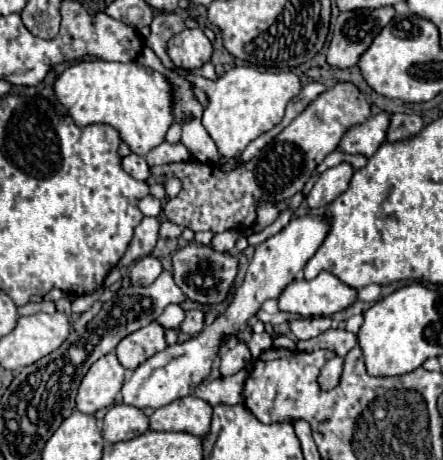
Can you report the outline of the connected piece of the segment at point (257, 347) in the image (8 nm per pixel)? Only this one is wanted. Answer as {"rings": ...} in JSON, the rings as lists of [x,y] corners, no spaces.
{"rings":[[[266,331],[260,333],[260,335],[252,335],[252,339],[248,341],[248,349],[250,349],[250,353],[252,353],[254,359],[260,357],[260,353],[268,351],[270,347],[272,347],[272,337]]]}

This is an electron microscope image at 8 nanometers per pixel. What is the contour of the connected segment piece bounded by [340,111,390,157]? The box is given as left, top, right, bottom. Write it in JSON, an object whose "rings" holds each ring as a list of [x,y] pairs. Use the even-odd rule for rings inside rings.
{"rings":[[[378,113],[374,117],[370,117],[366,123],[352,127],[340,141],[340,149],[344,153],[360,153],[366,157],[372,157],[372,153],[376,153],[376,149],[386,141],[386,133],[388,133],[388,121],[390,121],[390,113]]]}

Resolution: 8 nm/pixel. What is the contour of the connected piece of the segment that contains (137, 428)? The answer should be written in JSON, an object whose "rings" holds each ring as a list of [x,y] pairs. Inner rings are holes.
{"rings":[[[114,405],[102,419],[102,435],[110,443],[128,441],[148,431],[150,419],[132,405]]]}

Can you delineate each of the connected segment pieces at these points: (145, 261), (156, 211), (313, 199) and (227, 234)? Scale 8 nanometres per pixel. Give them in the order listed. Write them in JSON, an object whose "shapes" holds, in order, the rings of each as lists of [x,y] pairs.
{"shapes":[[[[148,255],[138,259],[132,267],[130,267],[130,279],[132,285],[150,285],[152,281],[156,281],[156,277],[162,273],[162,263]]],[[[148,195],[148,197],[144,197],[142,201],[140,201],[140,211],[144,213],[144,215],[160,215],[162,213],[162,205],[160,205],[160,201],[156,199],[156,197],[152,197],[152,195]]],[[[340,163],[332,169],[326,169],[320,179],[314,183],[310,195],[306,197],[306,203],[310,209],[318,209],[324,205],[328,205],[328,201],[334,201],[336,197],[340,197],[340,193],[344,193],[344,189],[348,189],[352,177],[352,167],[348,163]]],[[[222,231],[222,233],[216,233],[214,239],[212,239],[212,247],[216,251],[228,251],[228,253],[236,253],[236,241],[238,241],[240,233],[238,231]]]]}

